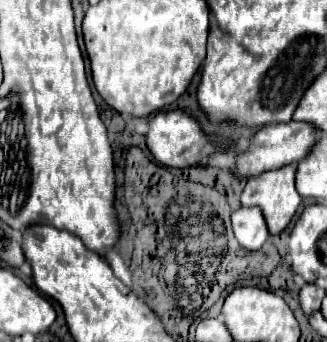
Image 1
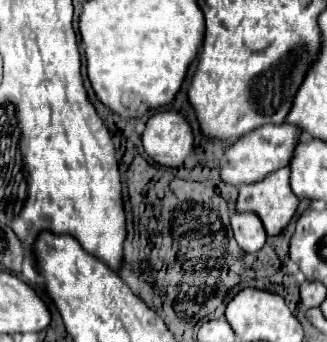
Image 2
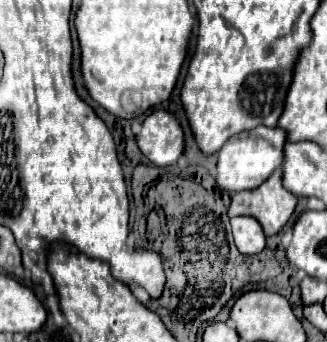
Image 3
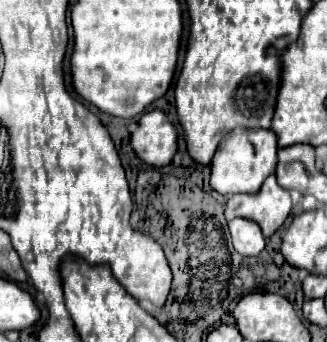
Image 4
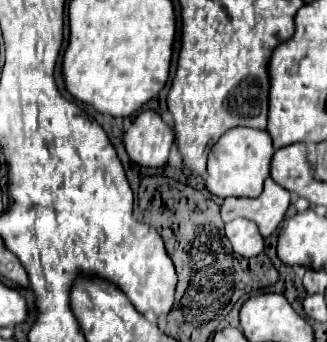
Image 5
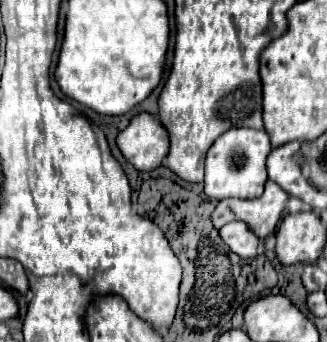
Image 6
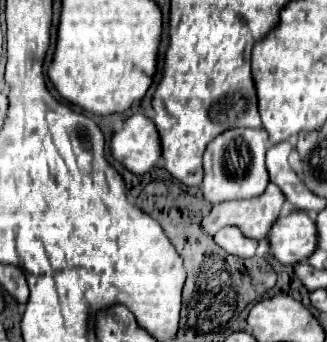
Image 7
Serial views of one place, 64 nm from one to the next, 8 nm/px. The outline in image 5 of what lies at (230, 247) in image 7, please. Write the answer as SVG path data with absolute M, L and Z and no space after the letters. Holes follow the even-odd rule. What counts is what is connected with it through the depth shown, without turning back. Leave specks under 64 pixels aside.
M236 218L226 224L226 238L232 244L232 250L244 258L258 256L264 250L264 238L258 232L256 224L244 218Z

